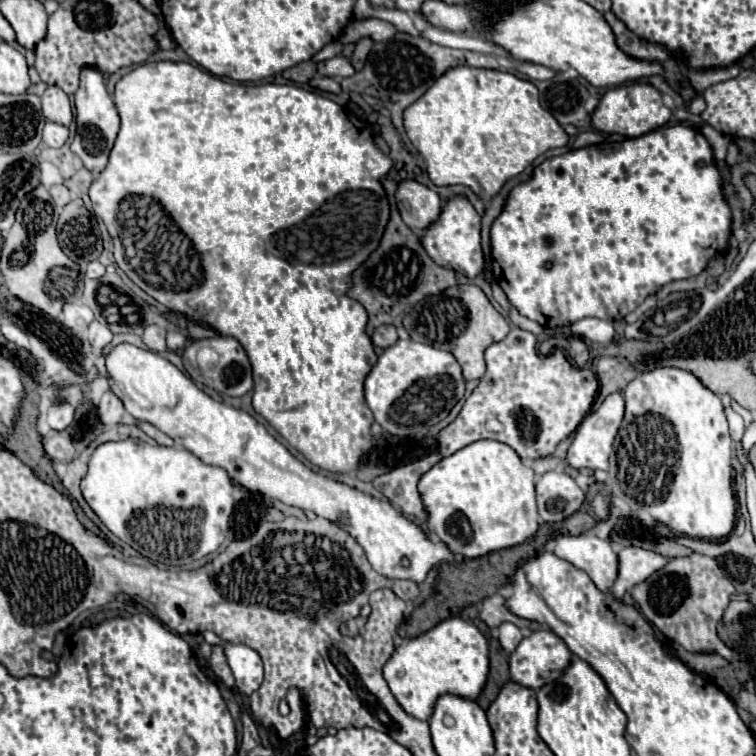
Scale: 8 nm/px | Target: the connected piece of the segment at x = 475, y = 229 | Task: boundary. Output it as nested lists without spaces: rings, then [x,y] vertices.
[[[464,197],[448,201],[440,213],[440,219],[424,233],[422,243],[428,255],[442,267],[474,279],[484,271],[484,253],[480,245],[480,215]]]

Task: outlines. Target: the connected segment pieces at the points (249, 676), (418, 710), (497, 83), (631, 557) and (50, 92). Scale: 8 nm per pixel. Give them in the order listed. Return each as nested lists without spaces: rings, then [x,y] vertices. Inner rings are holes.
[[[204,631],[202,637],[206,643],[218,645],[224,651],[240,693],[252,695],[264,679],[264,667],[262,667],[262,659],[258,657],[258,653],[254,649],[250,649],[248,645],[228,643],[212,631]]]
[[[450,617],[440,621],[420,637],[404,641],[384,665],[384,679],[388,681],[396,701],[402,709],[418,719],[432,715],[434,703],[440,695],[452,693],[476,699],[488,677],[488,643],[486,637],[470,621]]]
[[[456,67],[446,71],[416,103],[404,111],[404,127],[414,147],[422,153],[428,167],[428,177],[436,187],[466,185],[486,205],[500,193],[508,179],[520,175],[536,161],[536,157],[548,149],[564,147],[568,143],[568,135],[554,115],[542,109],[534,83],[518,79],[512,73],[472,67]]]
[[[624,547],[618,553],[618,577],[612,585],[612,593],[622,599],[626,591],[630,591],[634,585],[646,581],[652,573],[662,569],[666,565],[666,559],[654,551],[638,549],[638,547]]]
[[[48,87],[42,95],[42,113],[48,121],[60,123],[64,127],[68,127],[74,121],[70,97],[58,87]]]

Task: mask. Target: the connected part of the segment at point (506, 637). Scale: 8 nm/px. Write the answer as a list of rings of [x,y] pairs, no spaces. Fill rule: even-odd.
[[[502,623],[502,625],[500,625],[500,635],[498,635],[498,639],[500,639],[502,649],[504,649],[506,653],[512,653],[512,651],[518,647],[518,643],[522,641],[522,633],[520,633],[520,629],[518,629],[516,625],[512,625],[512,623]]]

